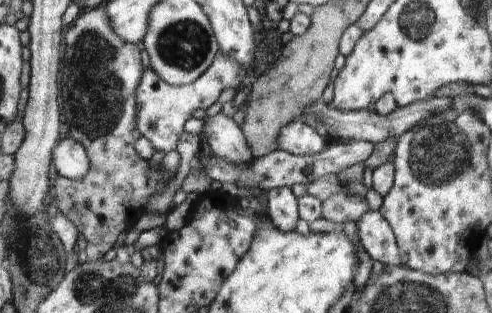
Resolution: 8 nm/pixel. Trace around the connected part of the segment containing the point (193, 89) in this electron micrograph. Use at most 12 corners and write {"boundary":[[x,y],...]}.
{"boundary":[[218,50],[209,70],[171,86],[151,67],[137,88],[137,128],[156,151],[175,150],[184,124],[245,68]]}

